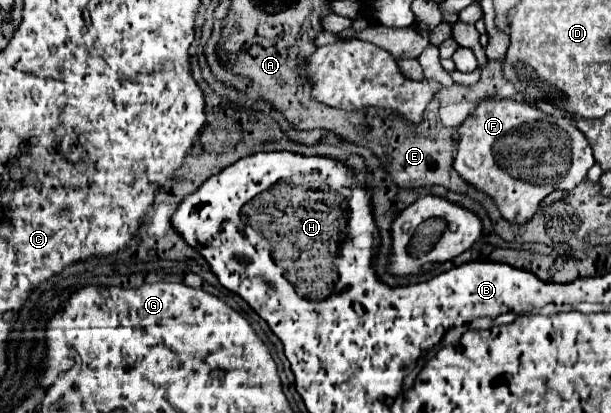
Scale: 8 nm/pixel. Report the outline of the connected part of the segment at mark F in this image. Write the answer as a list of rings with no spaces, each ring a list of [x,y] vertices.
[[[483,99],[477,109],[459,125],[457,133],[459,137],[453,169],[465,183],[489,195],[505,221],[517,225],[527,223],[537,213],[537,207],[549,193],[557,189],[569,191],[577,187],[595,163],[589,141],[567,117],[563,117],[561,113],[545,113],[529,103],[517,103],[511,99]]]

